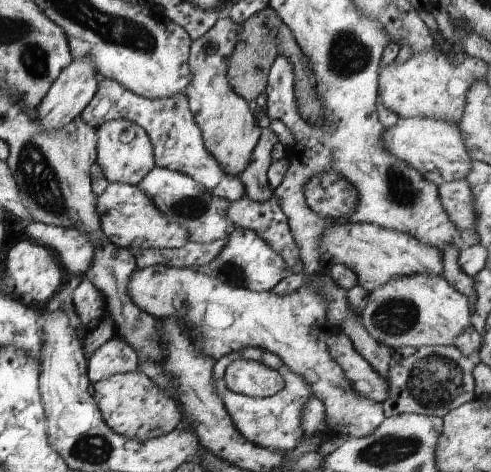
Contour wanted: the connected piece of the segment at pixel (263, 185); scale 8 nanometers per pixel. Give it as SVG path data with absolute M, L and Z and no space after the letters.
M270 127L263 128L255 146L251 163L239 176L243 182L246 196L253 201L265 203L273 195L273 188L269 185L267 172L272 164L272 149L278 142L279 136L270 130Z

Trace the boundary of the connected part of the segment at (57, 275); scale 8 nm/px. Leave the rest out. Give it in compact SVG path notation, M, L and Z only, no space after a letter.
M32 240L16 243L4 258L6 274L14 280L14 288L19 296L32 298L32 304L46 303L56 292L56 288L62 284L62 266L52 250Z

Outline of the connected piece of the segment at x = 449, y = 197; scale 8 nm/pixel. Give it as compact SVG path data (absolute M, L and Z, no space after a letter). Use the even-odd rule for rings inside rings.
M456 179L438 186L439 197L450 220L460 230L472 229L475 233L473 196L467 179Z

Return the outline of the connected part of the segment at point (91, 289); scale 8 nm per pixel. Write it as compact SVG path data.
M86 277L82 278L73 292L73 305L84 328L87 328L87 324L90 324L92 320L100 320L106 316L103 294Z

